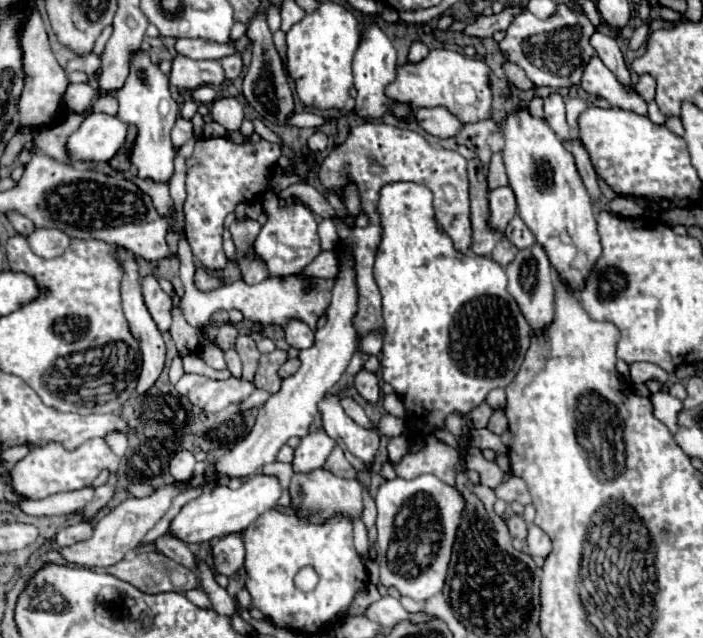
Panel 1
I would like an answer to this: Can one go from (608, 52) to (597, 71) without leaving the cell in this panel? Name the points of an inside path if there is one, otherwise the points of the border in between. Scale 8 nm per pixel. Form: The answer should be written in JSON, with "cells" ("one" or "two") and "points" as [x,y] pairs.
{"cells":"two","points":[[596,55],[599,55],[603,64],[613,72],[617,80],[624,87],[633,90]]}

